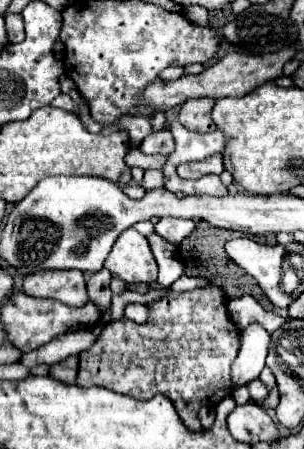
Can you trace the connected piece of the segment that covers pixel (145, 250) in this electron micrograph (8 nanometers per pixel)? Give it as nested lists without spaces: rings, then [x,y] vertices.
[[[135,228],[121,232],[105,260],[105,268],[127,284],[153,284],[157,280],[157,264],[149,242]]]

